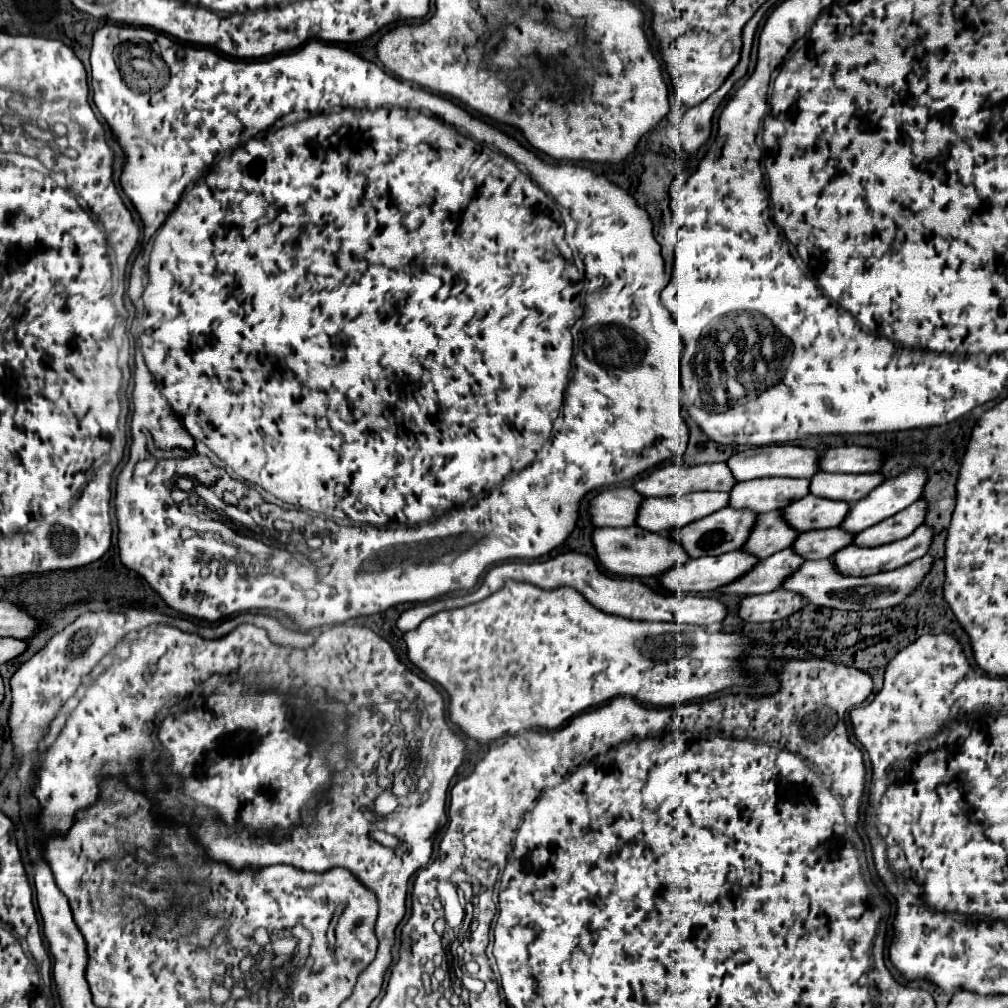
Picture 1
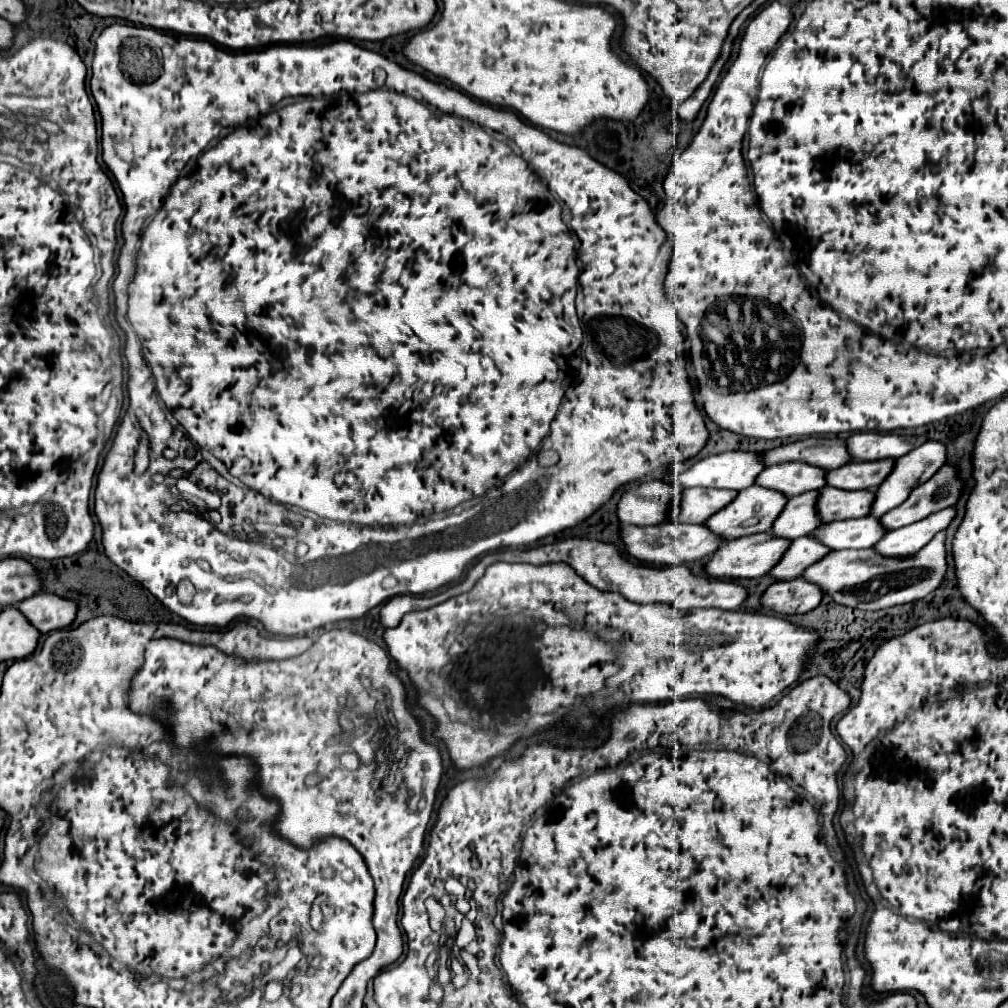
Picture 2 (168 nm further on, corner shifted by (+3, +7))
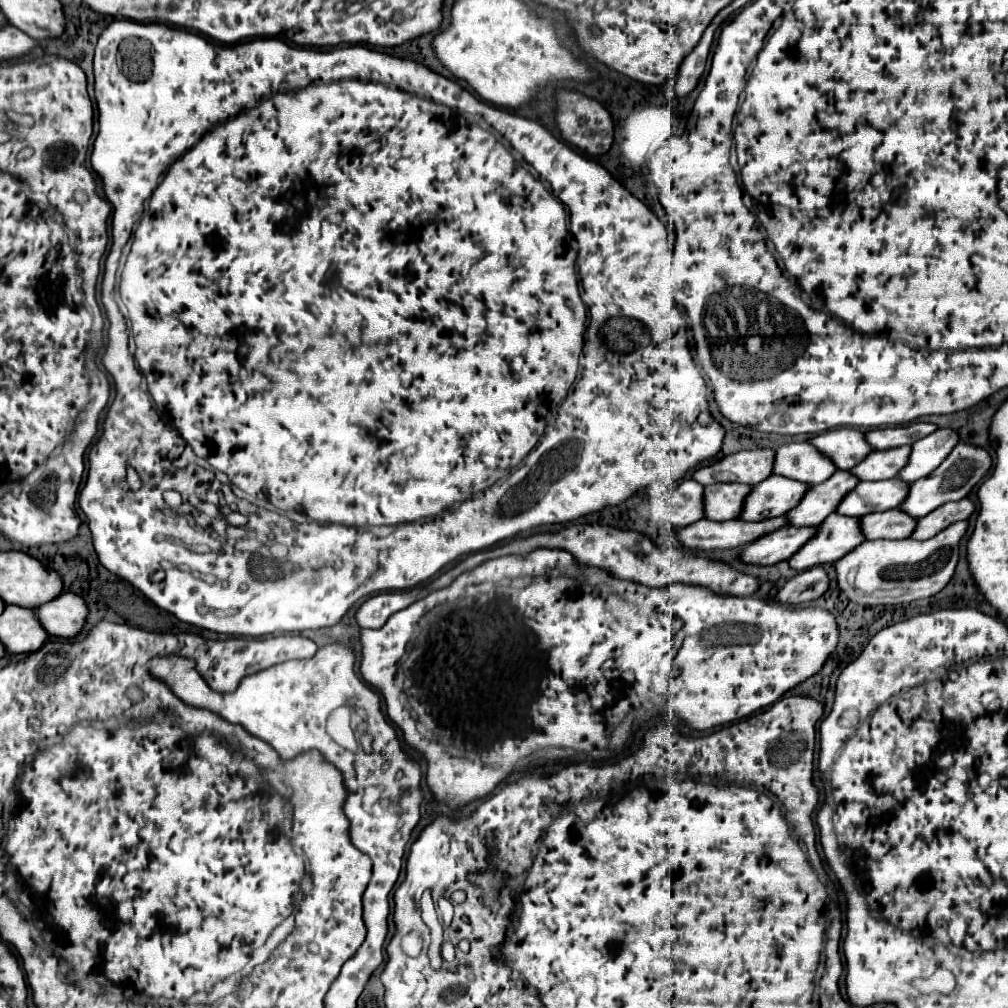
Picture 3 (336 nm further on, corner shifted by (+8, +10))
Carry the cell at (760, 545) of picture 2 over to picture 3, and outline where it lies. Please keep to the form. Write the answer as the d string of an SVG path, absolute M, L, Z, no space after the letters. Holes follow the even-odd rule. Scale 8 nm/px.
M780 527L744 545L740 561L746 565L776 565L790 559L812 535L814 527Z

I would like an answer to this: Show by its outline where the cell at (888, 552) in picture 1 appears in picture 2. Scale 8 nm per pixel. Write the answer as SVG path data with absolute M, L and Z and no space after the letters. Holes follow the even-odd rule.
M945 508L941 512L935 512L931 516L927 516L925 520L919 520L917 524L905 526L905 528L897 528L891 530L889 536L885 536L875 550L885 554L885 556L897 556L897 558L905 558L905 556L913 556L915 552L919 552L925 544L931 542L931 538L945 530L953 518L957 514L957 508Z

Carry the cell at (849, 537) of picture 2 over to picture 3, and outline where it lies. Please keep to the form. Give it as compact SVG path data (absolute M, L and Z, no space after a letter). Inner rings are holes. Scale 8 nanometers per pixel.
M898 509L868 513L860 519L860 531L866 539L906 539L912 535L916 519Z

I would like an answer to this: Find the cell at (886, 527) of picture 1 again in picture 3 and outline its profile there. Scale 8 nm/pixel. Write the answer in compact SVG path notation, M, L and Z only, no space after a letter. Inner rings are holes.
M958 443L952 453L946 457L946 461L942 461L940 467L936 467L928 477L924 479L918 479L916 483L910 485L910 491L908 491L908 497L900 503L900 511L906 511L910 517L924 517L928 515L930 511L938 509L940 505L948 503L948 501L960 501L964 499L978 483L980 479L988 473L990 469L990 455L988 451L980 449L980 447L974 447L974 445L968 445L968 443Z

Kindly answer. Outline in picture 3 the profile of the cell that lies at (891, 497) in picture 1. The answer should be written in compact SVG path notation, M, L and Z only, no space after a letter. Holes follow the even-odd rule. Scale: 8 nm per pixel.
M936 429L928 437L916 441L916 445L912 445L908 465L898 473L898 479L904 483L914 483L930 475L948 457L958 441L958 433L952 429Z

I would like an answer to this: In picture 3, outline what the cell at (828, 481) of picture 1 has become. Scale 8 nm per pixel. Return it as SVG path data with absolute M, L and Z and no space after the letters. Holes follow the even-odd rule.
M908 445L888 449L888 451L872 451L864 461L860 461L856 467L852 467L850 473L856 475L860 481L892 479L906 465L908 455L910 455Z

